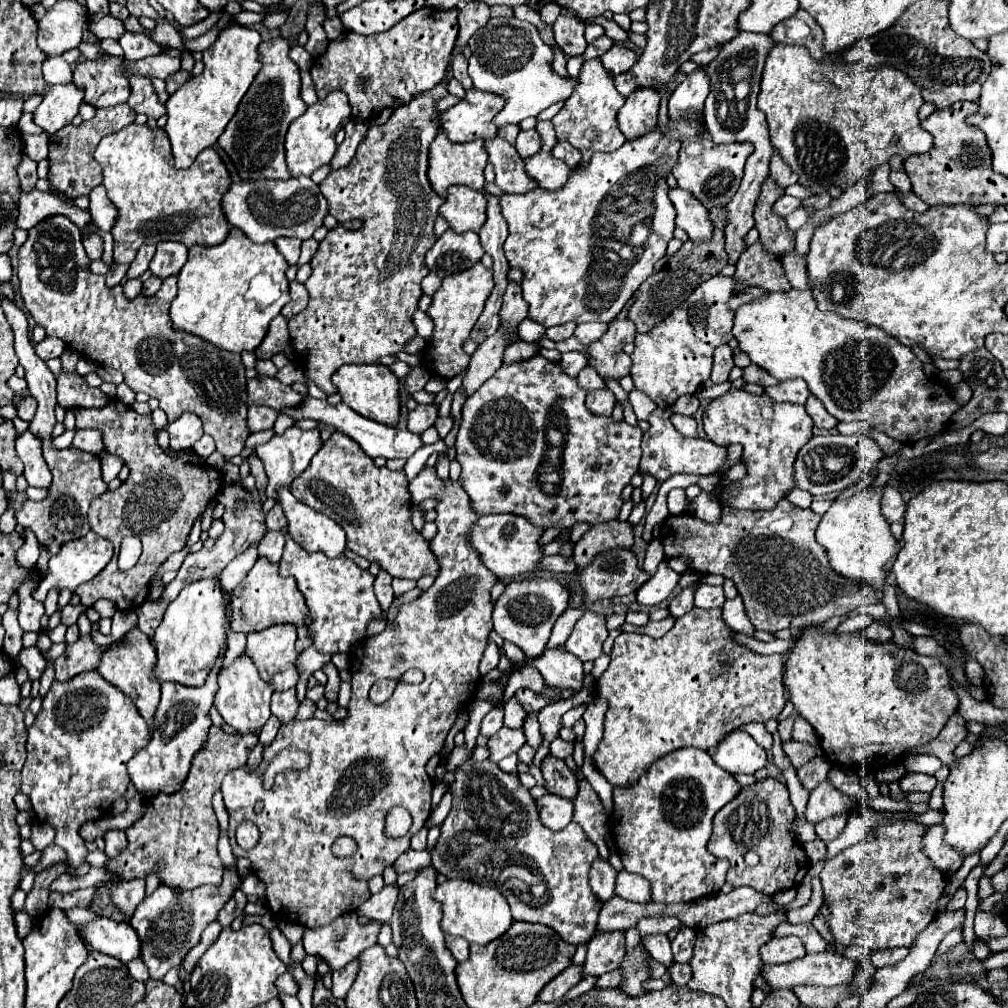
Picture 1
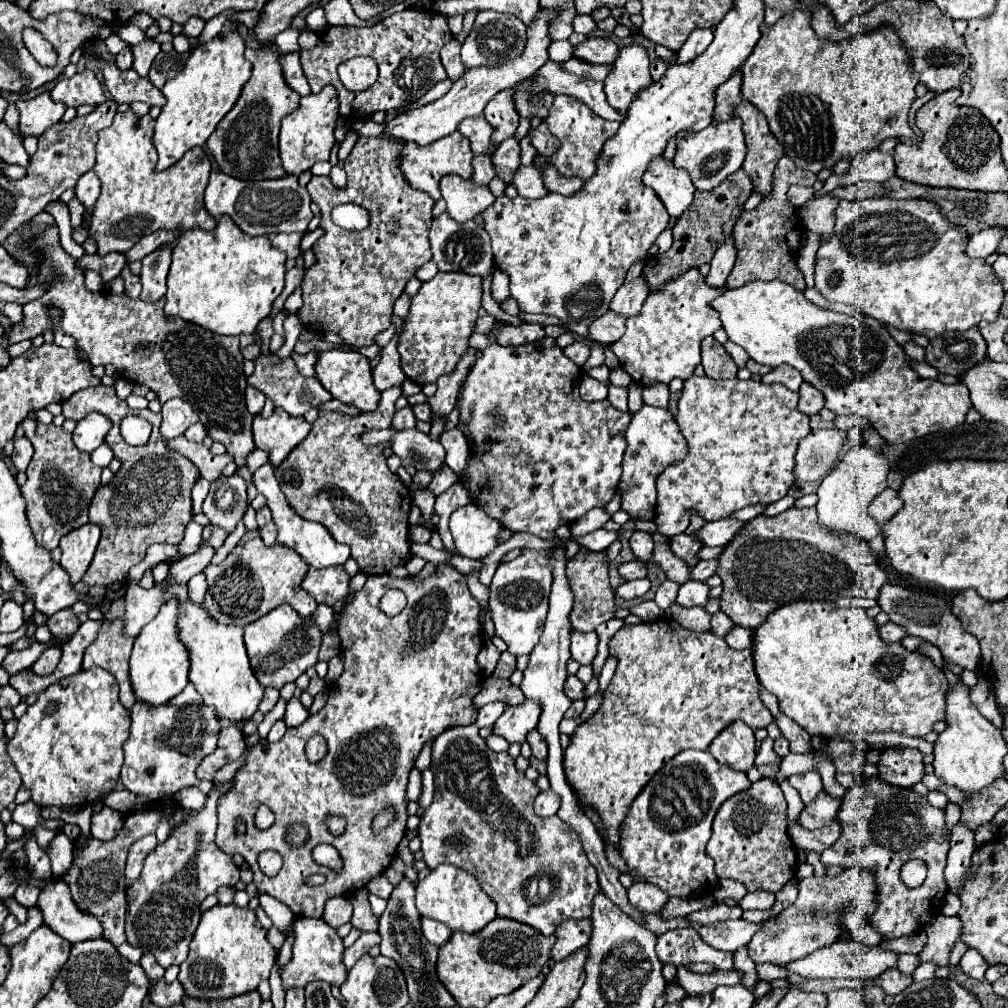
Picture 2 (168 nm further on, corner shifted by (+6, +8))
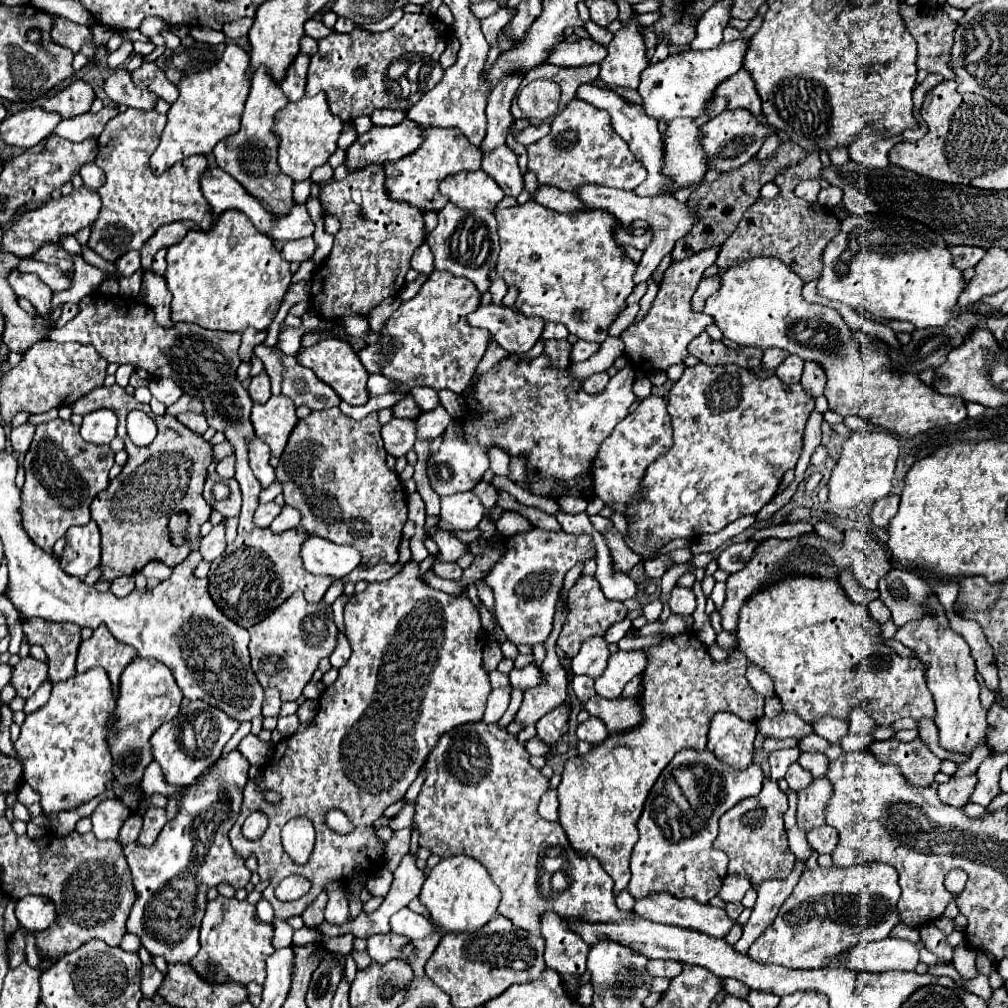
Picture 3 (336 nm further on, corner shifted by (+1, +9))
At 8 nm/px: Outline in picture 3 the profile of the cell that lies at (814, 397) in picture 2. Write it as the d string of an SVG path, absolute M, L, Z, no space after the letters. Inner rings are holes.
M805 361L805 369L803 369L803 377L801 377L801 385L803 385L805 393L809 393L811 397L823 395L825 381L827 381L827 377L825 377L823 367L815 361Z

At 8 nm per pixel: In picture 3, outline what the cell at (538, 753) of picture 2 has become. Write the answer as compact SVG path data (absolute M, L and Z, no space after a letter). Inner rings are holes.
M565 701L559 707L551 709L547 715L543 715L541 721L537 721L537 737L541 737L549 745L555 745L561 739L561 735L565 735L569 729L567 727L569 711L571 711L571 705L569 701Z

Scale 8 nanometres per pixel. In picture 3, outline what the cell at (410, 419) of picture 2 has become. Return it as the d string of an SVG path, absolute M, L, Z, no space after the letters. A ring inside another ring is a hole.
M391 419L383 429L383 443L387 451L387 455L391 457L405 457L407 451L413 447L415 443L415 421L413 419Z

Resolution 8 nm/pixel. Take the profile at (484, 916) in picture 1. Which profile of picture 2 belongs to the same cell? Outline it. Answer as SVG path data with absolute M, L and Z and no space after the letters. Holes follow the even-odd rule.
M452 864L434 868L416 886L416 906L422 916L444 922L450 930L476 934L496 918L496 902L480 888L480 884L466 872Z

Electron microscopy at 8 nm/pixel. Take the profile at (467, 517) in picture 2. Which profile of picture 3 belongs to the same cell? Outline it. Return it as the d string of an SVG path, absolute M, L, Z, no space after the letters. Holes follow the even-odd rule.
M465 493L441 497L441 519L447 521L449 525L461 531L471 531L477 529L481 517L483 517L483 505L477 497L465 499Z

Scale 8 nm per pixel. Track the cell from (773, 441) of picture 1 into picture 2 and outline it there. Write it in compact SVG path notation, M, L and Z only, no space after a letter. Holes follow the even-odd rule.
M690 376L684 382L682 396L678 400L676 422L688 440L688 458L668 466L656 480L658 502L656 502L656 524L664 536L680 534L688 528L688 510L698 510L704 520L722 520L734 510L750 504L772 504L786 496L794 484L794 454L800 438L810 432L808 416L798 410L798 392L786 386L772 384L762 386L756 380L712 380L708 376Z

